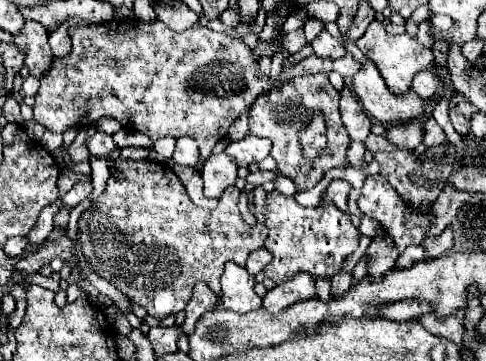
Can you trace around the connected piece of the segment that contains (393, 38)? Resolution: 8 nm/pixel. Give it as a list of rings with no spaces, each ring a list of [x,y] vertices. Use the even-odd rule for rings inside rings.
[[[373,21],[365,35],[357,41],[357,47],[365,53],[367,59],[371,59],[375,63],[375,67],[379,69],[381,77],[385,79],[389,91],[393,91],[395,95],[403,95],[411,89],[411,81],[413,77],[427,69],[431,63],[433,63],[433,51],[425,45],[421,45],[417,39],[409,37],[407,33],[401,33],[401,35],[391,35],[385,31],[385,25],[379,23],[379,21]]]

